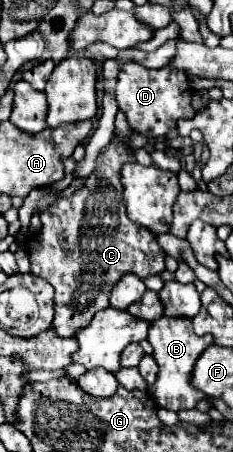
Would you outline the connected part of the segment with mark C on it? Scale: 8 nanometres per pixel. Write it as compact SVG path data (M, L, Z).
M119 110L115 139L99 153L95 171L85 179L79 191L45 209L41 213L41 231L27 239L31 273L55 287L53 327L59 337L75 337L79 329L91 323L99 309L109 307L109 293L123 275L133 273L137 277L149 277L165 271L165 251L159 247L157 235L131 221L123 203L121 167L123 163L135 161L135 153L129 145L131 133L125 113Z

